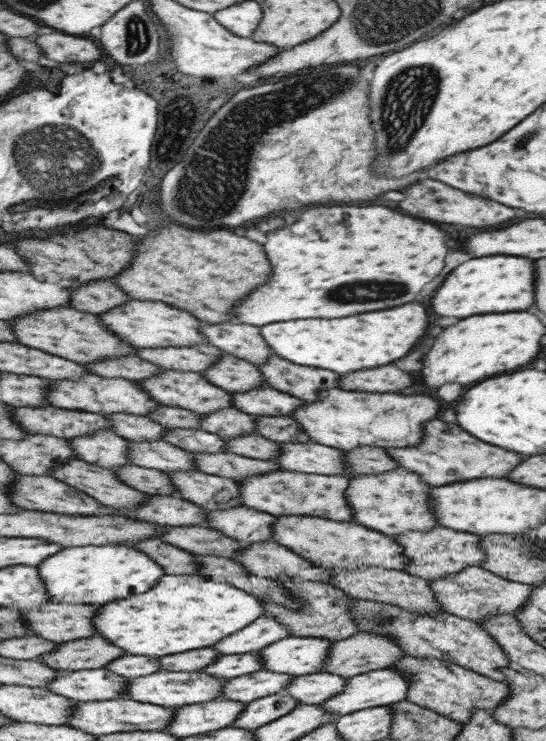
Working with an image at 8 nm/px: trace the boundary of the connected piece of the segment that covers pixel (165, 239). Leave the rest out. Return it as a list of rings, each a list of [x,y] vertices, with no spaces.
[[[159,226],[157,236],[139,240],[133,264],[111,278],[127,296],[132,300],[162,302],[173,308],[185,311],[197,320],[217,324],[218,322],[231,321],[233,308],[237,302],[255,290],[265,278],[271,274],[269,262],[261,244],[251,242],[243,236],[235,236],[227,230],[217,232],[193,232],[181,226]]]

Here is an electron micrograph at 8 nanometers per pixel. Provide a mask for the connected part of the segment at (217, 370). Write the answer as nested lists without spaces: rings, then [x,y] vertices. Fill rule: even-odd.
[[[219,354],[219,359],[203,371],[201,376],[209,384],[227,393],[241,393],[266,386],[257,365],[250,364],[229,354]]]

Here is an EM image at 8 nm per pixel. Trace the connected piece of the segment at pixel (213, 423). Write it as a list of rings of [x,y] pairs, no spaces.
[[[231,406],[216,410],[211,414],[199,415],[199,428],[204,432],[215,434],[224,440],[255,432],[253,415],[245,414]]]

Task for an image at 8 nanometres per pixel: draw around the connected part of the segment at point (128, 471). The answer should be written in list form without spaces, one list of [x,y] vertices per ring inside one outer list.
[[[128,464],[127,466],[114,466],[111,469],[117,478],[129,485],[133,490],[145,494],[159,494],[161,496],[175,496],[175,488],[171,486],[170,478],[160,470],[143,468]]]

